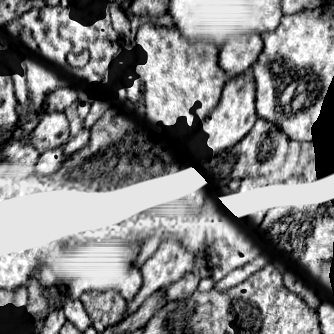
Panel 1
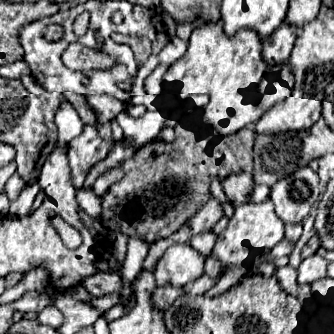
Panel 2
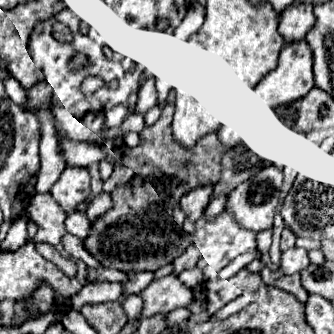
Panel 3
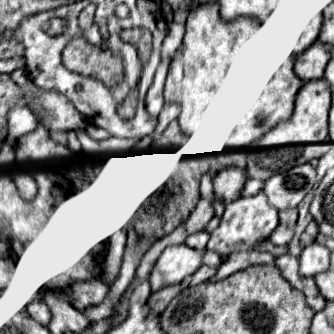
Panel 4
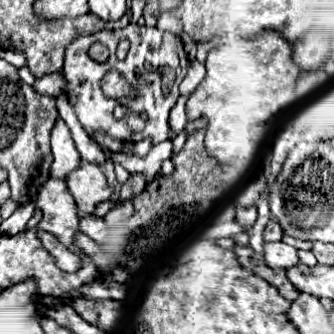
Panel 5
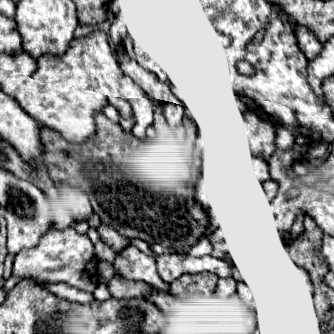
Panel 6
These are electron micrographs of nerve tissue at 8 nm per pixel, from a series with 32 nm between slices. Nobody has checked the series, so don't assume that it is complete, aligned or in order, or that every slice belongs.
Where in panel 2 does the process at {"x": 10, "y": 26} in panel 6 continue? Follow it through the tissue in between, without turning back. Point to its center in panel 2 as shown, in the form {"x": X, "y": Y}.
{"x": 306, "y": 0}

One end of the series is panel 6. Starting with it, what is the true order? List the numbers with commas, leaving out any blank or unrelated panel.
6, 1, 3, 5, 2, 4

